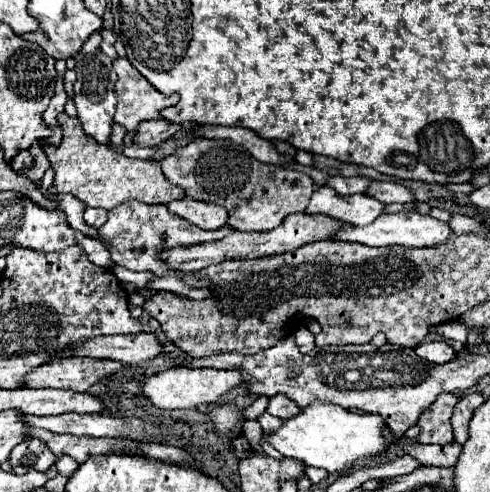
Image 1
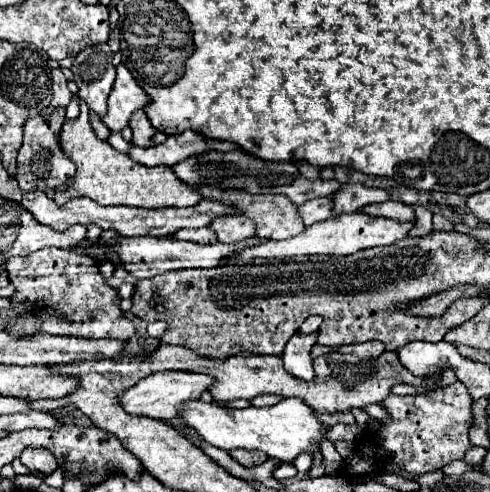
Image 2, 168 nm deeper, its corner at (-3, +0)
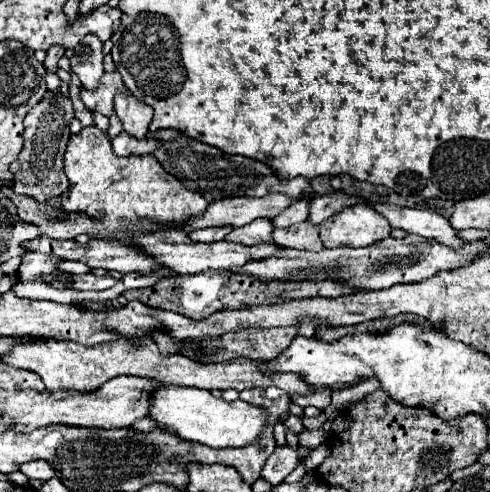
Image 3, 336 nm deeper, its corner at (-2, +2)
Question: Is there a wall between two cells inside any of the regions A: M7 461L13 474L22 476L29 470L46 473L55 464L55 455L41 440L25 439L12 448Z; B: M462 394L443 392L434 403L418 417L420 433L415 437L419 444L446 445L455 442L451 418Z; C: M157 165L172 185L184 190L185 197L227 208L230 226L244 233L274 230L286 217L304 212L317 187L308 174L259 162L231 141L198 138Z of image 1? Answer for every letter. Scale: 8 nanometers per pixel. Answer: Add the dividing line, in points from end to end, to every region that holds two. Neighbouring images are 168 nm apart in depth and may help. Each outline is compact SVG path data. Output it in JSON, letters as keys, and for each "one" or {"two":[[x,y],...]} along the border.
{"A":"one","B":"one","C":"one"}

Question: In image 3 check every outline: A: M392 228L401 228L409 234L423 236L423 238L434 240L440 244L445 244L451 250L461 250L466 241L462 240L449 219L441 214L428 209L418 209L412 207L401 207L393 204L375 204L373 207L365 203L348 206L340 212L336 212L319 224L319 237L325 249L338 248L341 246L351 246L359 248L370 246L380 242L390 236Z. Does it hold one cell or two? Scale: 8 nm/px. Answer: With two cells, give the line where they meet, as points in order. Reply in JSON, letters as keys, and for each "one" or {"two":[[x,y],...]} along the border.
{"A":{"two":[[374,206],[383,217],[391,228]]}}

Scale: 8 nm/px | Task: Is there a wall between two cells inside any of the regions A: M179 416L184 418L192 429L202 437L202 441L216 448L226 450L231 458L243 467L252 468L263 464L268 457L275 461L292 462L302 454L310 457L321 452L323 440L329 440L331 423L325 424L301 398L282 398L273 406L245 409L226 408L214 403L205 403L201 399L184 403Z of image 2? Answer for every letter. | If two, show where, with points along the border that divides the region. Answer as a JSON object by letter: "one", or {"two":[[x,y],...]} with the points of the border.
{"A":{"two":[[229,452],[234,448],[258,449],[268,456]]}}

